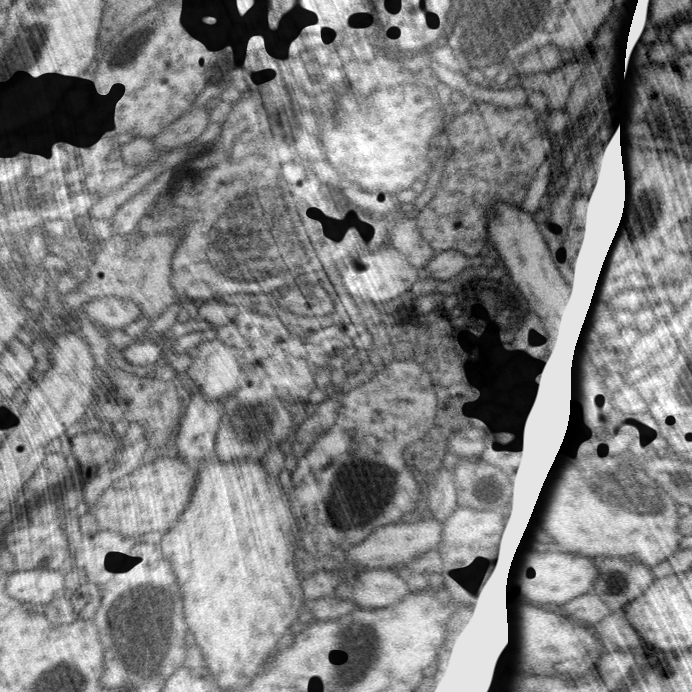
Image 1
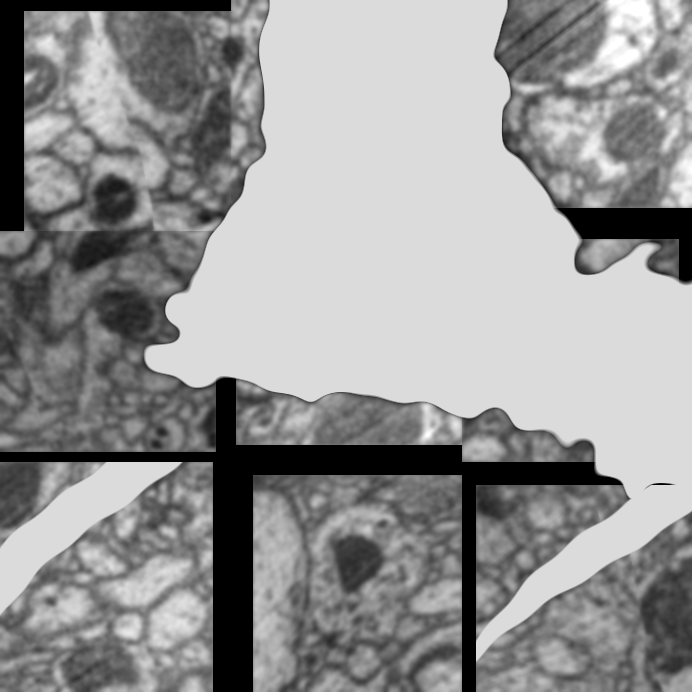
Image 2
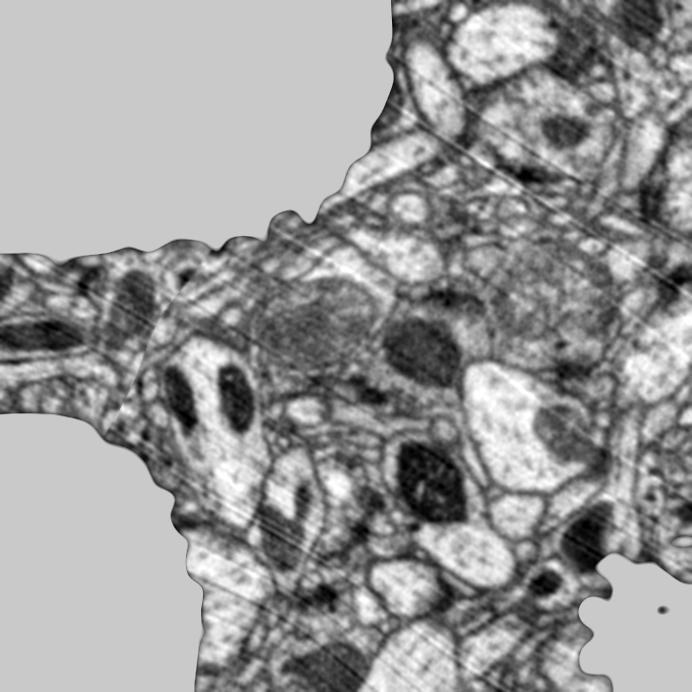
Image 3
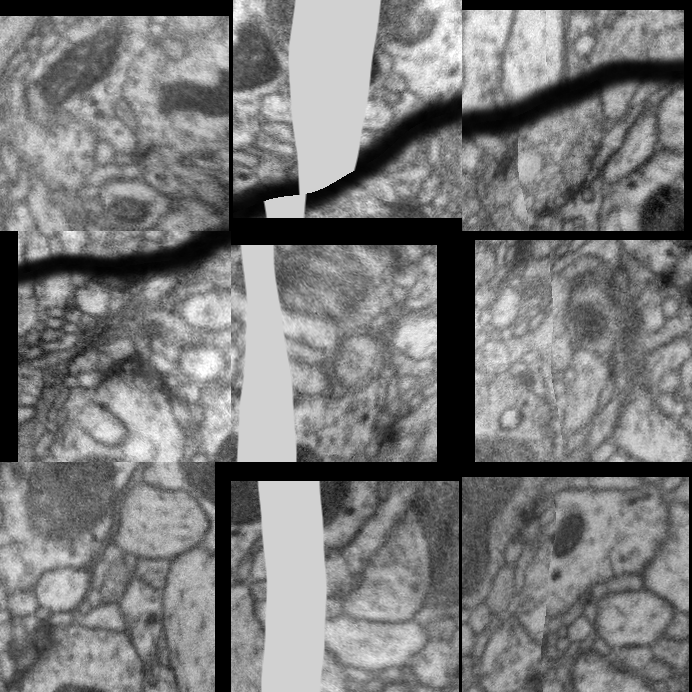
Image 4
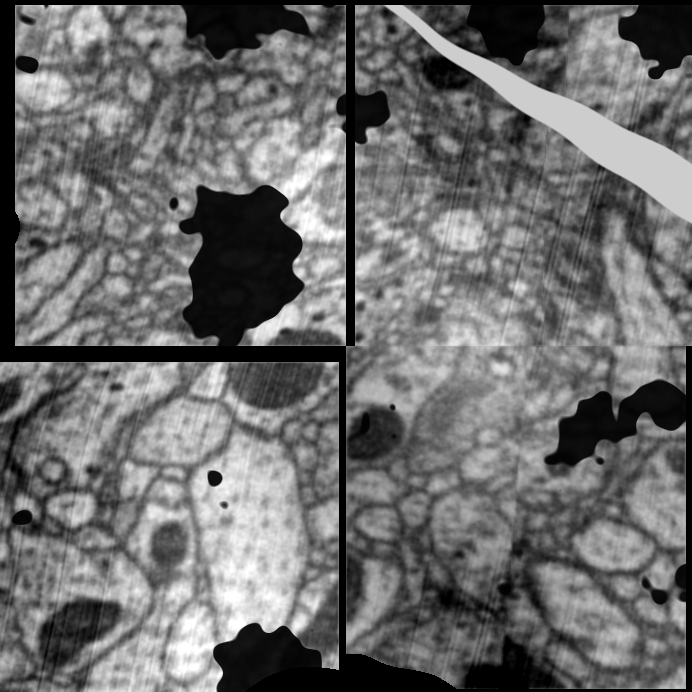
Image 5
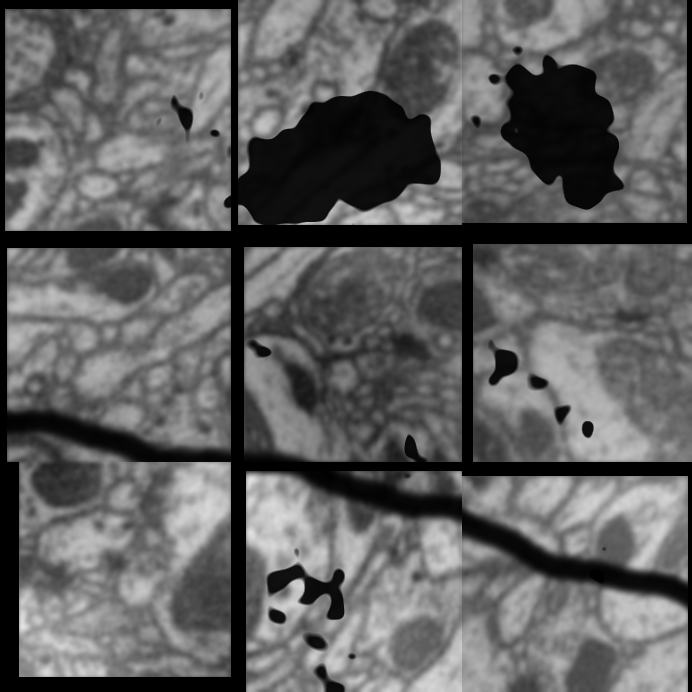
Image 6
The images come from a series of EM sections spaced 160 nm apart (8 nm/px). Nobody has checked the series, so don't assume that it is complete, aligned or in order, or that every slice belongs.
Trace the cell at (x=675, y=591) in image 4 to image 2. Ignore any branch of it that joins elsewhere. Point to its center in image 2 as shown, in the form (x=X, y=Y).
(x=133, y=57)

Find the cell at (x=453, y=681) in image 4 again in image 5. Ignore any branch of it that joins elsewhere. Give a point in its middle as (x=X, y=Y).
(x=381, y=523)

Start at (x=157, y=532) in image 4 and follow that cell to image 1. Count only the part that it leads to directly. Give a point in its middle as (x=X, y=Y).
(x=152, y=497)

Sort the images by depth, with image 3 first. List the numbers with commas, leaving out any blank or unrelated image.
3, 6, 2, 1, 5, 4

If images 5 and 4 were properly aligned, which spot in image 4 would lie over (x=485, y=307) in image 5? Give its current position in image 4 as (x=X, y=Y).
(x=479, y=383)

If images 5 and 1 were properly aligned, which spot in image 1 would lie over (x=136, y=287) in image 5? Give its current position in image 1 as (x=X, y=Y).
(x=61, y=368)

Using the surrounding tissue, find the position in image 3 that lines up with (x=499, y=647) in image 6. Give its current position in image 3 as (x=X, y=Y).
(x=443, y=691)

